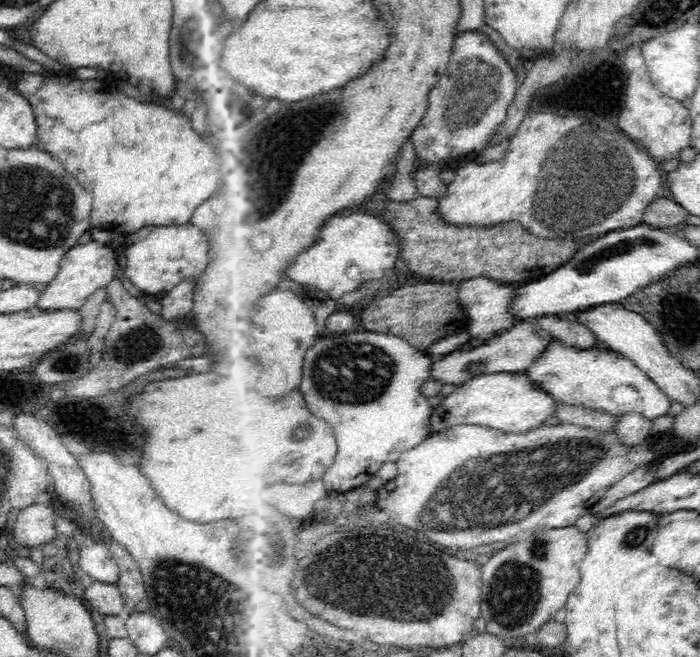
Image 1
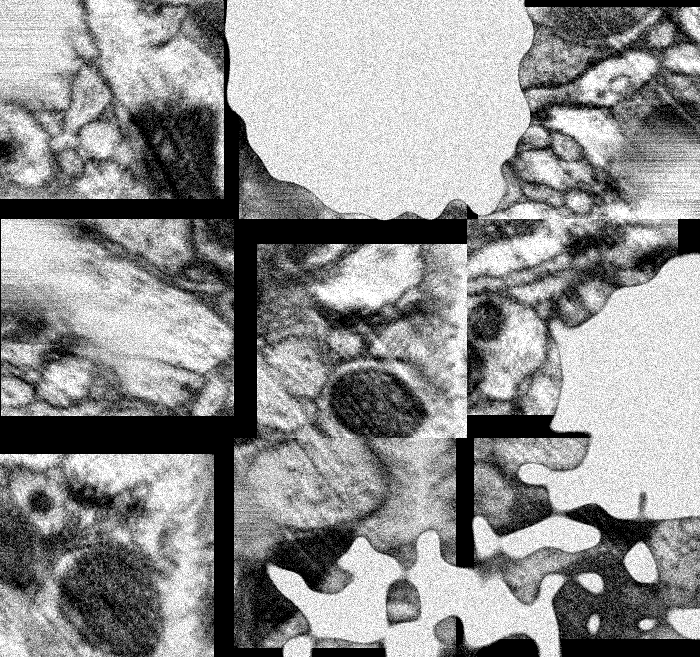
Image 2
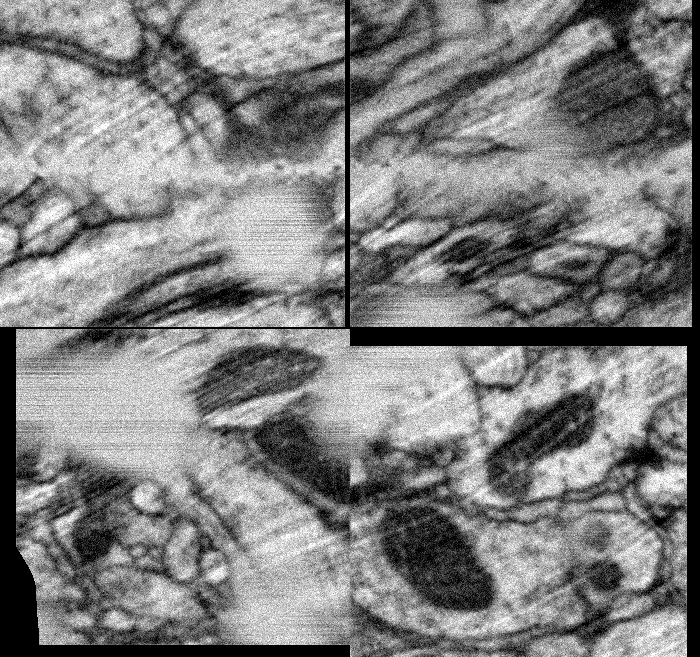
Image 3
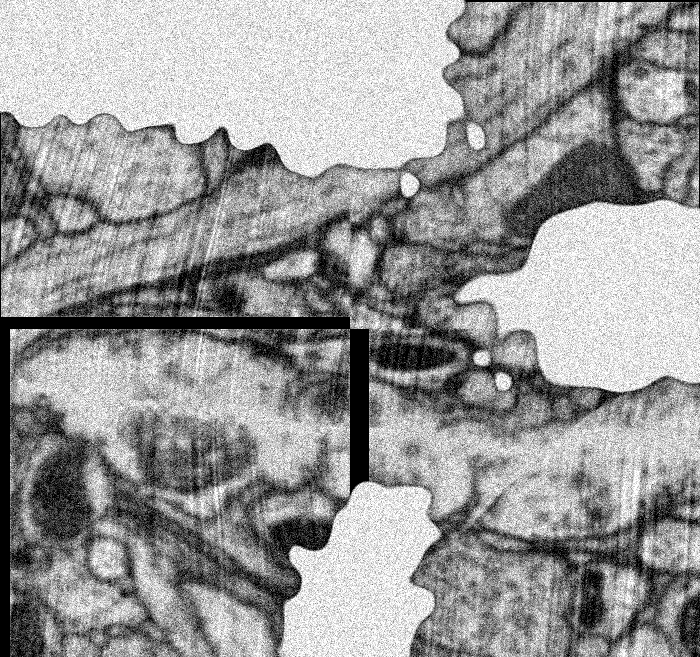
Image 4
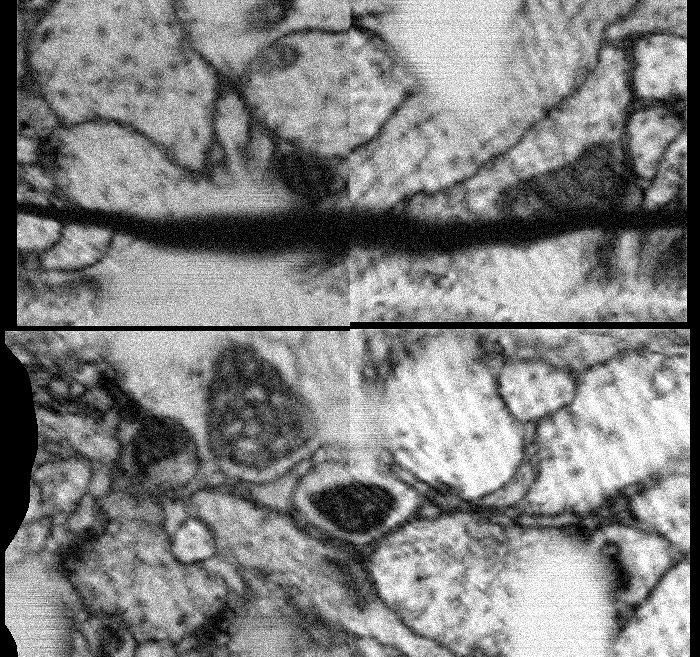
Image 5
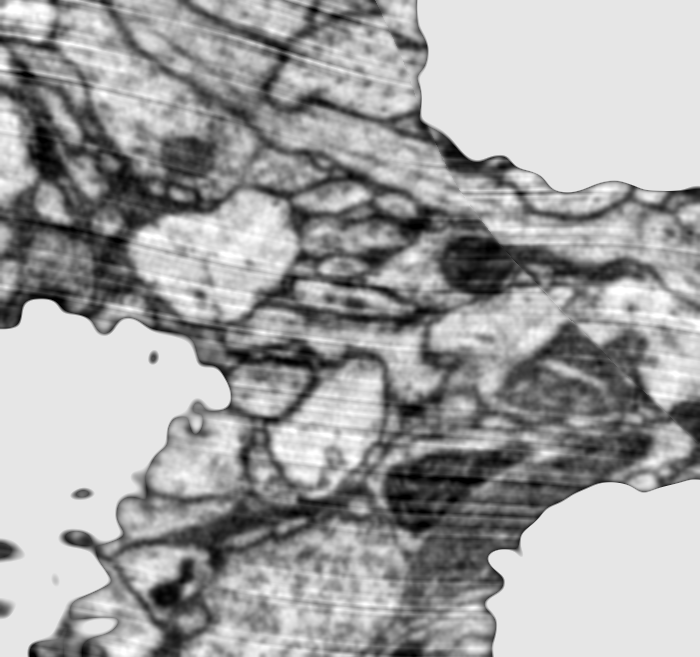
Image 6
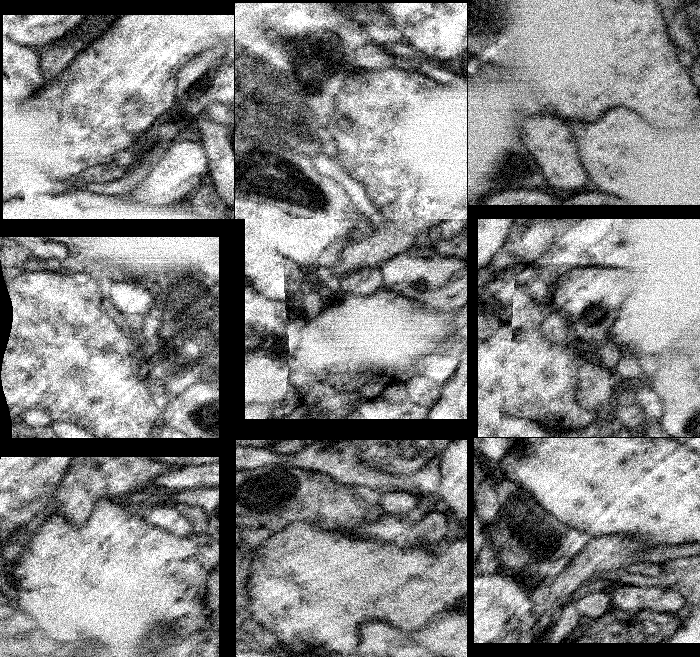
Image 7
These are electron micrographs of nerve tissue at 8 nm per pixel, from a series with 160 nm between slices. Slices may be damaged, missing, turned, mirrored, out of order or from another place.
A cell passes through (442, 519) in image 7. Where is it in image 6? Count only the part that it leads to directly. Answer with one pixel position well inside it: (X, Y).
(317, 294)

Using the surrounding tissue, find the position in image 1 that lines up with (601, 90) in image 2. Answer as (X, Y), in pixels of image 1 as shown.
(607, 278)

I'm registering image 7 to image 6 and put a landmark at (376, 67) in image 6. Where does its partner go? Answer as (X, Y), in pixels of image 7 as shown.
(609, 475)

